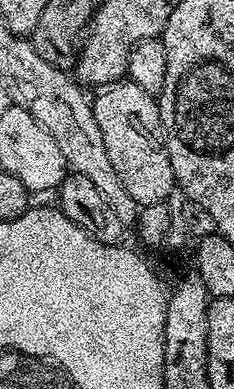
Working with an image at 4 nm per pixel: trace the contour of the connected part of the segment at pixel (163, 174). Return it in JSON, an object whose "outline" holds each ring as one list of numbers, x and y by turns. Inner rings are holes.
{"outline":[[131,81,109,83,107,87,97,90,95,95,91,100,94,121,98,121,98,129,102,129,106,153,126,193,130,193,130,197,134,197,141,208,167,200,177,181,170,165,168,146,164,143,159,102,146,93,146,89]]}

